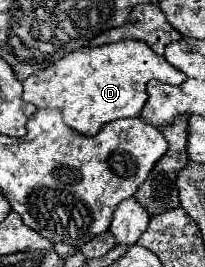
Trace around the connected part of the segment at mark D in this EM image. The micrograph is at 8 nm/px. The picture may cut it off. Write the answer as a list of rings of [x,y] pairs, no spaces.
[[[128,39],[128,41],[116,41],[108,45],[98,45],[98,47],[82,47],[66,53],[62,59],[52,63],[50,67],[30,75],[24,81],[24,101],[34,103],[38,109],[42,107],[56,107],[62,111],[64,121],[80,131],[82,135],[96,135],[104,123],[122,119],[122,117],[136,117],[144,103],[146,103],[146,83],[150,79],[158,79],[170,85],[182,85],[186,81],[184,73],[180,73],[176,67],[172,67],[162,55],[156,55],[144,41]]]

